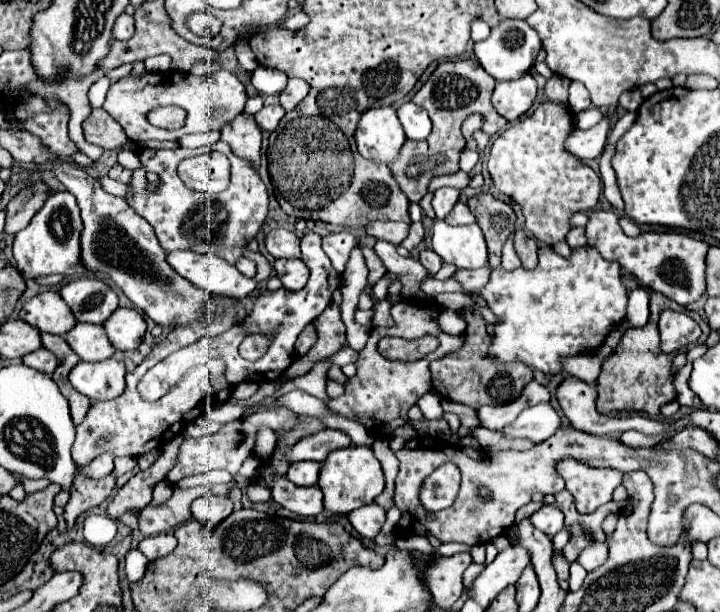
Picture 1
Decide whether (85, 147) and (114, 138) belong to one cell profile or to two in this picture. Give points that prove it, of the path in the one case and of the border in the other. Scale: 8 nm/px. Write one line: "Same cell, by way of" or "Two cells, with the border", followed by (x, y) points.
Two cells, with the border (92, 109), (89, 117), (82, 123), (83, 134), (86, 141), (89, 141), (89, 144), (100, 146), (100, 149), (104, 151)

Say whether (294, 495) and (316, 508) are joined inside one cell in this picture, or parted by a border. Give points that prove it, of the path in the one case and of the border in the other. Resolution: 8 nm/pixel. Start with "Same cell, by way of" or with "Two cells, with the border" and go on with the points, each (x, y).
Same cell, by way of (310, 508)

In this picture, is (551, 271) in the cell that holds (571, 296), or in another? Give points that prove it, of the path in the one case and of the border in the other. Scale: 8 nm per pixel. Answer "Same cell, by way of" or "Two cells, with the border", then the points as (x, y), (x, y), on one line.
Same cell, by way of (563, 284)

